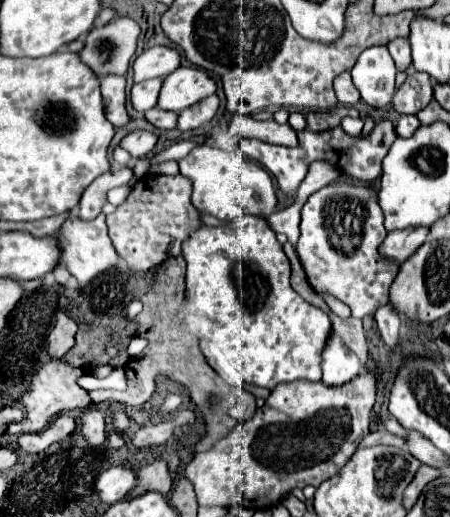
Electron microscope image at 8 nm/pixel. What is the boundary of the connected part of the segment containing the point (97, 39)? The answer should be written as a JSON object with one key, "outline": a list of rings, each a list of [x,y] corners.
{"outline":[[[115,17],[107,25],[93,27],[85,39],[85,47],[79,51],[81,61],[101,79],[105,75],[127,75],[131,59],[137,51],[137,39],[141,35],[141,27],[131,17]]]}

